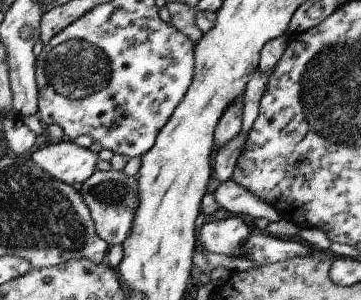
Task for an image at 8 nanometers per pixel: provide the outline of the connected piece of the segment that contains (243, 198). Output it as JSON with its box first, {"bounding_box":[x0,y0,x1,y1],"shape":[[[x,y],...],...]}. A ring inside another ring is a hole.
{"bounding_box":[211,179,281,222],"shape":[[[232,179],[214,183],[211,193],[220,207],[226,208],[238,217],[247,220],[266,218],[269,222],[281,220],[280,213],[272,205],[254,197]]]}

